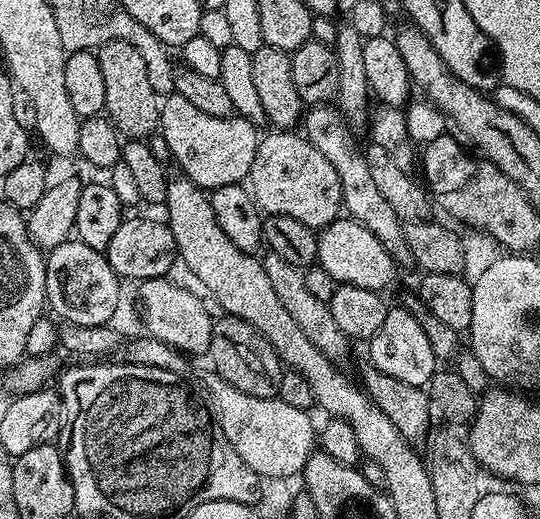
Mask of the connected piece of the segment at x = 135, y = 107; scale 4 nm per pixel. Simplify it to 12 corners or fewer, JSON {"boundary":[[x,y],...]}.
{"boundary":[[126,41],[95,54],[104,111],[121,136],[147,140],[161,100],[138,49]]}

